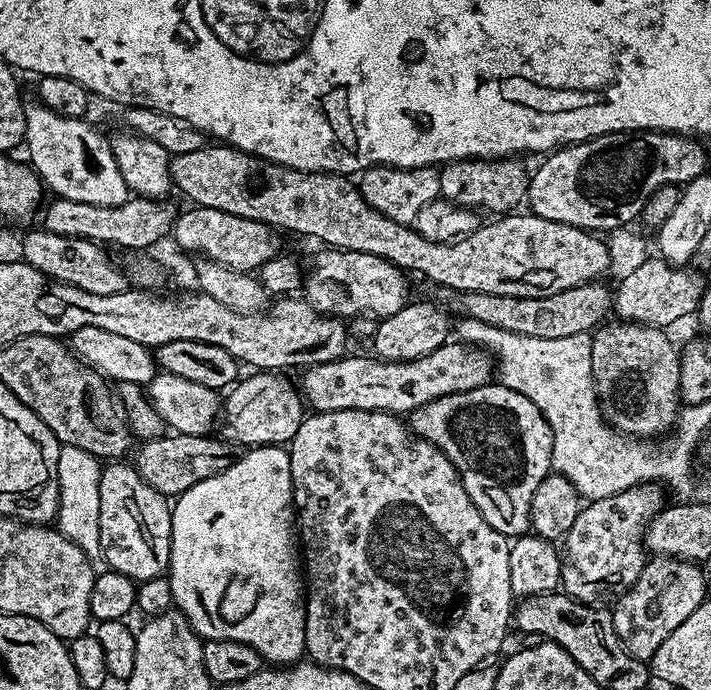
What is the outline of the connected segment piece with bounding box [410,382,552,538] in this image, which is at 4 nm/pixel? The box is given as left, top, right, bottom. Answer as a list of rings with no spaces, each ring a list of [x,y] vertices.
[[[493,382],[462,394],[446,394],[426,406],[415,408],[410,414],[410,427],[417,436],[429,440],[435,448],[442,450],[442,454],[446,454],[456,467],[466,494],[470,494],[482,518],[490,522],[498,534],[515,538],[529,531],[532,522],[530,502],[534,498],[534,490],[538,490],[538,482],[542,482],[542,478],[550,475],[552,467],[552,431],[530,398],[502,383]]]

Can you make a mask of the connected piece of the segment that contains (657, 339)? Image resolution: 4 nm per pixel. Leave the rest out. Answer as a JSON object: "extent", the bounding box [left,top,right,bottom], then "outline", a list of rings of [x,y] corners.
{"extent":[591,322,682,438],"outline":[[[605,322],[591,333],[592,337],[592,380],[596,384],[596,399],[600,402],[600,410],[604,413],[604,419],[616,429],[617,432],[625,433],[633,438],[652,438],[659,432],[667,433],[676,423],[677,412],[682,407],[680,399],[680,352],[678,348],[668,341],[668,332],[662,328],[654,328],[651,324],[634,324],[631,322]]]}

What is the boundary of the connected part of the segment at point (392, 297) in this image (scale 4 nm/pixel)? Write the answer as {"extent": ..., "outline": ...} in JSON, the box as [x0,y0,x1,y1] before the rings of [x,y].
{"extent":[302,246,410,318],"outline":[[[324,246],[319,250],[321,252],[312,260],[312,269],[308,268],[303,277],[302,296],[321,312],[337,318],[363,317],[365,314],[369,317],[383,318],[390,314],[398,314],[398,310],[402,310],[402,306],[410,303],[410,295],[408,296],[409,277],[404,269],[394,266],[386,258],[378,258],[374,254],[366,254],[365,252],[347,252],[345,248]]]}

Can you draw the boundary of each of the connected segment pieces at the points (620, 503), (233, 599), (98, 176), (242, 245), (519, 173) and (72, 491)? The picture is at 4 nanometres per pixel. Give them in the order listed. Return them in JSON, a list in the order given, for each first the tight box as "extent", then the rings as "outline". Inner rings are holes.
[{"extent":[560,482,666,602],"outline":[[[649,482],[635,484],[633,488],[622,490],[610,498],[587,501],[581,507],[578,518],[574,518],[574,526],[570,526],[570,530],[562,541],[560,583],[563,591],[576,600],[604,602],[607,596],[616,598],[632,588],[634,582],[638,582],[638,574],[642,574],[646,563],[644,533],[648,530],[649,522],[659,514],[660,509],[666,504],[663,491],[665,492],[665,489],[659,483]]]},{"extent":[167,446,306,666],"outline":[[[252,446],[245,456],[237,455],[232,465],[214,478],[206,478],[172,504],[172,541],[170,542],[170,562],[167,578],[172,591],[172,603],[188,620],[188,624],[199,634],[201,640],[229,640],[242,642],[260,655],[261,661],[272,666],[287,666],[297,663],[305,655],[304,650],[304,610],[306,607],[306,580],[302,575],[302,556],[298,551],[298,524],[294,519],[292,502],[292,475],[290,474],[290,454],[284,446]]]},{"extent":[24,102,130,206],"outline":[[[39,102],[29,103],[24,113],[27,159],[53,197],[90,202],[90,206],[118,206],[130,199],[122,170],[118,170],[118,162],[114,162],[114,154],[105,133],[102,134],[94,125],[87,124],[87,119],[66,118]]]},{"extent":[171,206,281,273],"outline":[[[199,206],[189,207],[189,212],[181,211],[172,227],[171,239],[176,239],[180,248],[230,267],[235,271],[255,273],[266,262],[281,255],[281,237],[268,224],[254,222],[250,218],[238,218],[238,214],[226,214],[226,210],[210,210]]]},{"extent":[439,158,530,214],"outline":[[[469,158],[466,160],[449,160],[447,164],[439,169],[440,176],[440,196],[457,204],[459,208],[469,210],[481,210],[485,208],[492,214],[508,214],[519,204],[525,203],[528,194],[528,182],[530,179],[529,169],[524,169],[524,164],[520,158]]]},{"extent":[54,444,104,562],"outline":[[[66,444],[61,447],[58,458],[58,510],[54,524],[61,534],[70,538],[70,542],[80,547],[93,562],[104,559],[100,541],[100,503],[98,502],[101,467],[101,457],[86,450],[78,450],[78,446]]]}]

